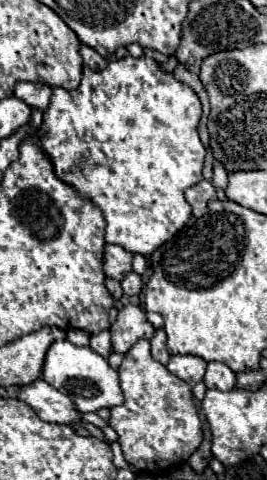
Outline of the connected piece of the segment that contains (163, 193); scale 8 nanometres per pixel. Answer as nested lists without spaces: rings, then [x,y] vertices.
[[[124,57],[124,59],[114,59],[108,63],[108,67],[104,71],[94,71],[90,67],[84,67],[82,71],[82,81],[78,85],[76,91],[64,91],[64,89],[54,89],[52,91],[52,101],[50,101],[50,109],[44,111],[44,123],[40,127],[40,137],[38,137],[38,147],[40,151],[44,151],[48,155],[48,159],[52,161],[54,173],[60,181],[64,181],[66,185],[70,185],[80,197],[92,201],[104,215],[106,219],[106,243],[116,243],[120,247],[124,247],[130,253],[140,253],[144,257],[148,257],[152,251],[156,251],[162,243],[166,243],[168,239],[172,239],[190,219],[190,205],[184,199],[184,191],[196,183],[200,183],[202,177],[202,169],[204,169],[204,157],[206,157],[206,149],[200,141],[198,135],[198,125],[200,125],[200,117],[202,117],[202,105],[198,95],[194,93],[192,87],[188,87],[186,83],[178,81],[174,77],[174,73],[166,73],[160,69],[160,65],[150,59],[150,57]]]

